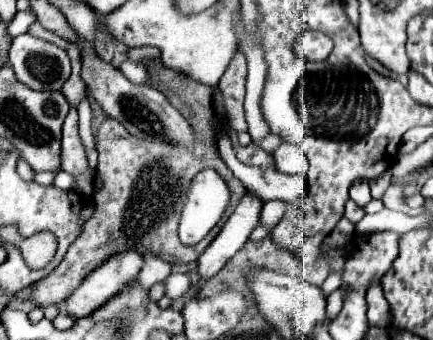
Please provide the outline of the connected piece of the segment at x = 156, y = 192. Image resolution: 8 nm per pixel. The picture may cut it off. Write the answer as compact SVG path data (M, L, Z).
M161 66L161 78L165 84L169 84L173 90L181 94L181 98L193 108L195 112L195 136L197 146L191 150L173 146L173 144L159 144L159 142L145 142L141 138L133 138L117 120L105 120L97 130L97 152L99 152L99 166L93 180L95 188L95 212L85 222L83 234L71 244L67 250L63 262L45 278L31 284L31 302L37 306L51 306L61 302L71 294L73 288L83 280L85 274L89 274L93 268L97 268L105 258L119 250L137 248L137 252L151 252L153 256L161 256L167 262L173 264L189 264L195 262L201 252L211 244L211 240L219 234L221 226L227 218L221 218L217 226L195 246L181 244L177 236L177 222L179 222L179 210L183 202L183 194L193 180L193 176L205 168L215 168L225 178L227 186L231 186L231 208L237 206L239 198L243 196L245 188L243 184L231 174L231 170L225 166L217 150L207 140L209 136L215 136L215 124L213 124L213 90L211 86L193 82L189 76Z

